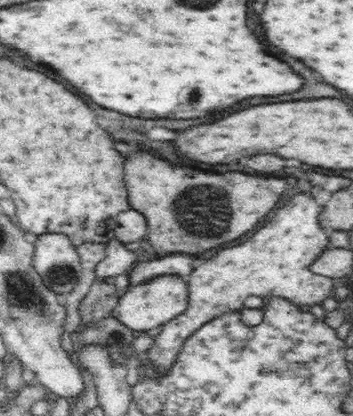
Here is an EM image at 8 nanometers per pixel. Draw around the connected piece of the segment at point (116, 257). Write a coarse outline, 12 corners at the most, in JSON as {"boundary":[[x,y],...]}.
{"boundary":[[117,239],[105,247],[96,268],[100,281],[127,276],[141,262],[139,252]]}

